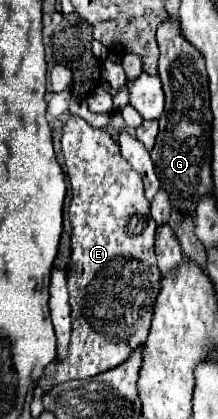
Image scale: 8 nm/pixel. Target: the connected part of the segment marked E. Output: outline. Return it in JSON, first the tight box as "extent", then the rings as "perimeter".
{"extent":[38,116,162,394],"perimeter":[[[70,116],[64,124],[62,152],[66,176],[72,184],[72,202],[68,208],[72,224],[72,264],[68,268],[72,336],[66,358],[54,360],[38,380],[38,388],[44,394],[62,382],[90,378],[122,364],[140,342],[146,342],[162,278],[154,254],[156,222],[150,220],[150,202],[144,196],[140,174],[122,158],[118,142],[106,130],[92,128],[82,118]]]}

